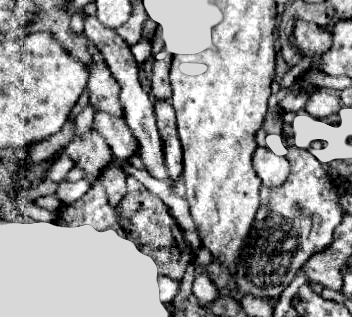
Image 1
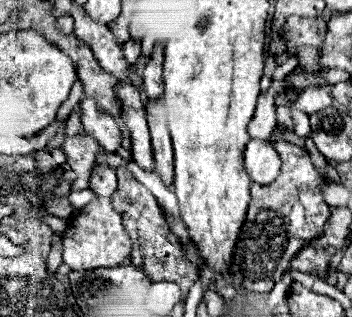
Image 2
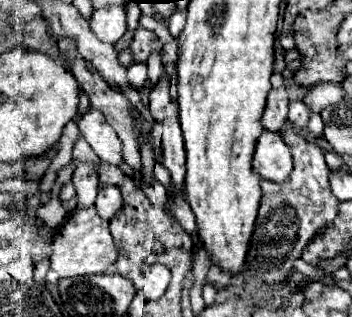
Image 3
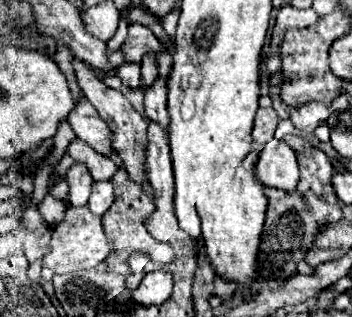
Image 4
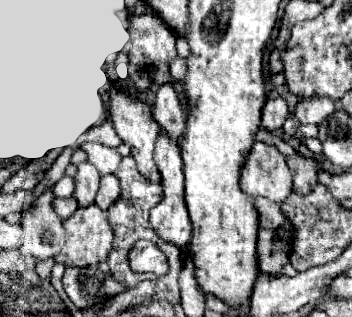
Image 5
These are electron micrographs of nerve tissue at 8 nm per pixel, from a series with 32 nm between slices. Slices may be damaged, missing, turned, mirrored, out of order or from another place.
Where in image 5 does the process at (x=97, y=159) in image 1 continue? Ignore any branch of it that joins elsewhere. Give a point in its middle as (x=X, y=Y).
(x=87, y=180)

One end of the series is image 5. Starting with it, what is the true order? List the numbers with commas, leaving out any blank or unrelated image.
5, 4, 3, 2, 1

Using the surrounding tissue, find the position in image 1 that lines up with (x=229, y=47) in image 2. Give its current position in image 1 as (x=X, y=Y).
(x=238, y=53)

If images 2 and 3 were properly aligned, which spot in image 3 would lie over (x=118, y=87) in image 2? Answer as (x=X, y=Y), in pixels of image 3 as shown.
(x=124, y=105)

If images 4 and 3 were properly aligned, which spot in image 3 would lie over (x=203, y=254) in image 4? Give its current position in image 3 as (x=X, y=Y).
(x=197, y=249)

